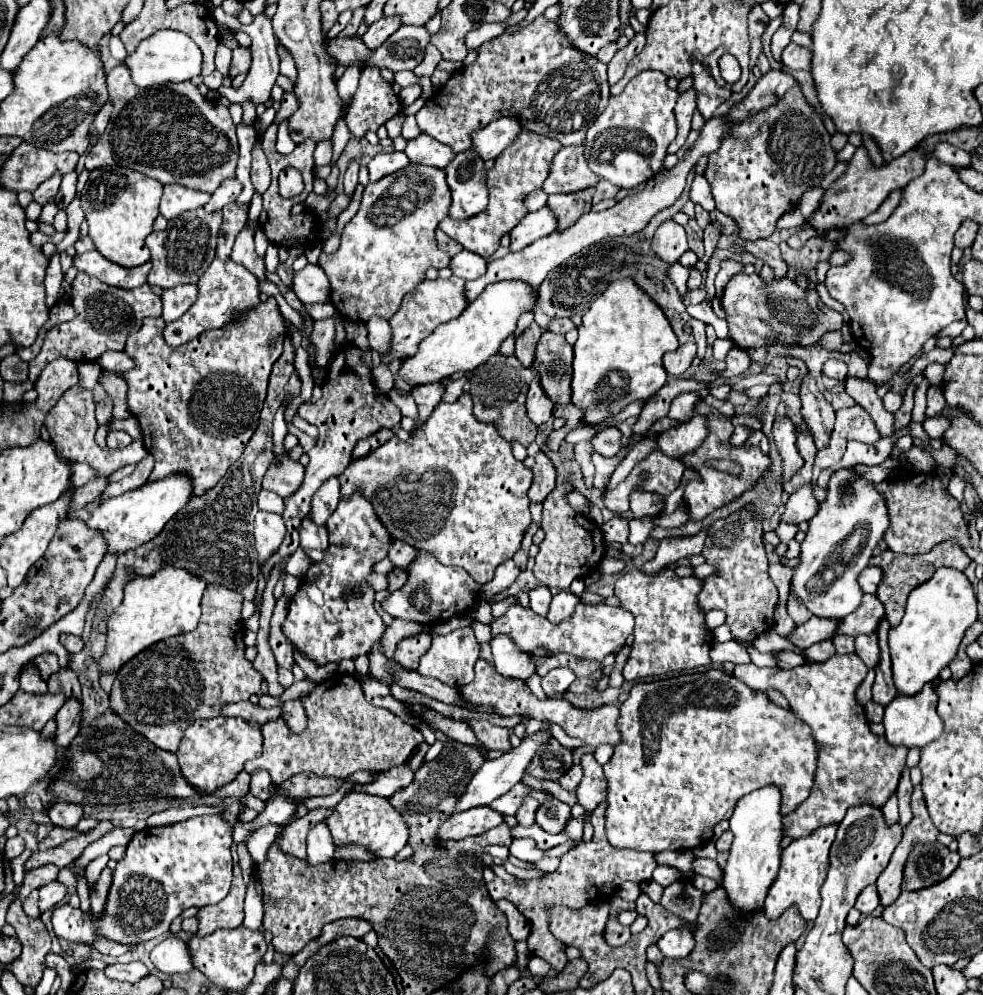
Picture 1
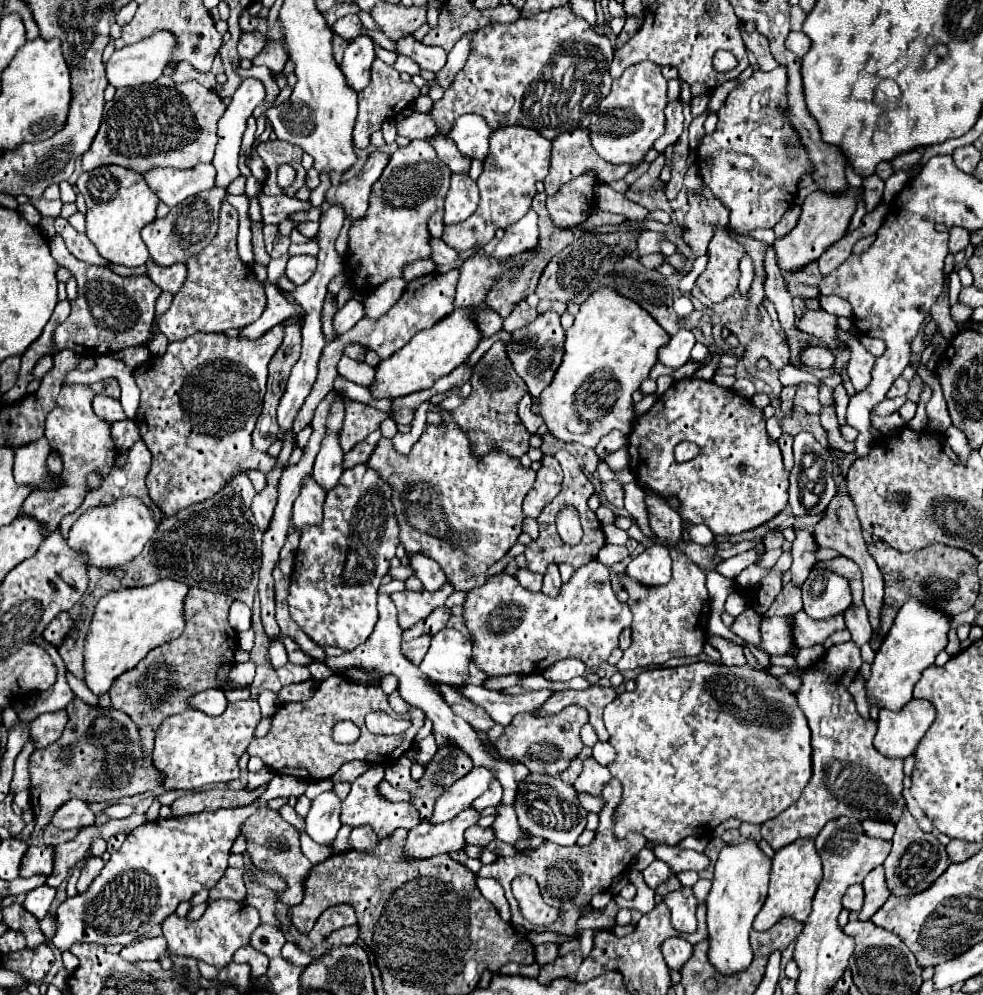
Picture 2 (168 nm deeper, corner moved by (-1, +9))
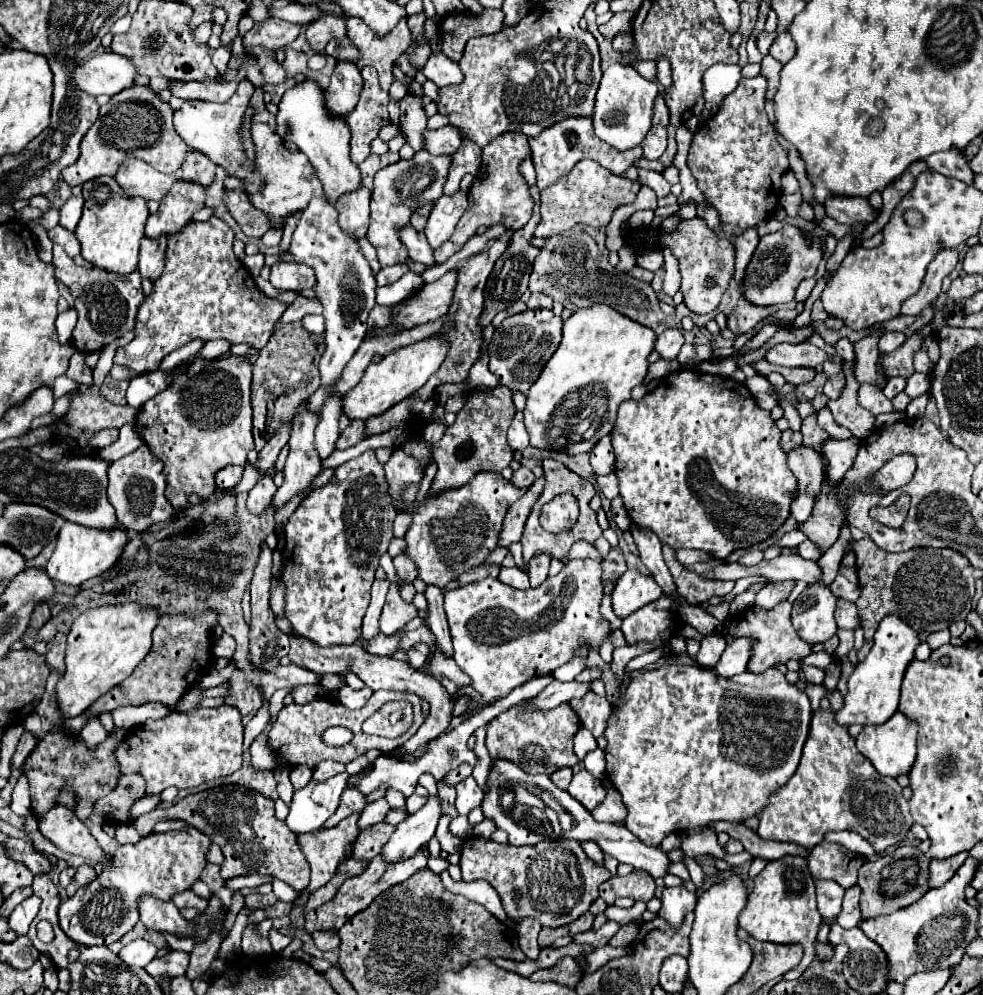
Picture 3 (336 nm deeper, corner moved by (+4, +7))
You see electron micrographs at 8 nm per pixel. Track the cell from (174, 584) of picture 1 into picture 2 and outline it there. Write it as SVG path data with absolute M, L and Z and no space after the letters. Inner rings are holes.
M164 578L150 586L114 590L96 604L84 646L86 684L94 694L108 692L114 678L128 668L134 668L152 648L174 640L184 632L184 600L188 590L188 584Z

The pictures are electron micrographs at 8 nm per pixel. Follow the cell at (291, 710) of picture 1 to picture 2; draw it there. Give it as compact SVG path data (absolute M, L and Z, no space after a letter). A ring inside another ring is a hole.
M306 680L306 682L298 682L298 684L288 684L278 692L278 698L282 704L288 702L302 702L308 700L312 696L312 692L316 690L316 682L314 680Z

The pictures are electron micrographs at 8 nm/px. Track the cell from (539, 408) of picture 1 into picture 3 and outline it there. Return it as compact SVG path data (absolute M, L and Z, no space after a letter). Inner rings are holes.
M517 412L513 418L513 424L507 432L507 442L513 450L525 450L529 446L529 438L527 438L527 430L523 426L523 412Z

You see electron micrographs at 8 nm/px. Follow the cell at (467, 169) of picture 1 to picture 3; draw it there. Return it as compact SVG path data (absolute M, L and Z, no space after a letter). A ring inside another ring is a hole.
M461 190L453 196L441 196L433 204L431 216L423 230L431 248L439 248L443 242L449 240L465 210L467 210L467 194Z

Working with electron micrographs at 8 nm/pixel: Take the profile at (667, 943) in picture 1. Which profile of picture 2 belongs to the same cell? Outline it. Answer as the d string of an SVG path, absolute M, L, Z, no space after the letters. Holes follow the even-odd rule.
M672 936L662 942L662 954L667 966L678 970L692 956L692 944L686 942L684 938Z

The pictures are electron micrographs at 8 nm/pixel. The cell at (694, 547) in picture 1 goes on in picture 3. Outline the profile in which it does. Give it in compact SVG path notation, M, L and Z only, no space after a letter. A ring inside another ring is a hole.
M629 570L617 580L613 588L613 612L623 620L645 604L655 602L661 594L661 586L651 576Z

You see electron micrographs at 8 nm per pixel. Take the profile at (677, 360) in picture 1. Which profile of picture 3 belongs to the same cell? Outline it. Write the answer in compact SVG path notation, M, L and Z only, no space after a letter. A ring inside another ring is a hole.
M669 328L669 330L665 330L663 334L657 336L655 350L661 354L661 358L673 360L673 358L677 358L683 342L685 342L683 340L683 332L677 330L677 328Z

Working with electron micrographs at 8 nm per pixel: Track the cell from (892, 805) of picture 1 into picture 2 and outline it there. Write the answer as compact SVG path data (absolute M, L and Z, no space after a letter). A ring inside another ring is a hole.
M864 820L864 832L868 832L868 836L872 838L882 838L882 840L892 840L894 836L894 826L890 822L884 820Z

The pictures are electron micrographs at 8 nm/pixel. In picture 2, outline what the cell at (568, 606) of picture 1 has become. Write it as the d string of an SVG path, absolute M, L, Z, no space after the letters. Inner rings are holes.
M552 564L552 568L548 568L548 572L544 574L544 586L542 586L542 592L550 598L556 598L560 594L560 588L562 588L562 580L560 580L560 572L558 572L558 566Z

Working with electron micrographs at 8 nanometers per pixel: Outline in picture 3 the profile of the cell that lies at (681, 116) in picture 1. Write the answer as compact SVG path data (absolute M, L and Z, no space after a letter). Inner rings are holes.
M651 126L645 140L641 142L643 158L659 160L659 156L665 152L665 146L667 146L667 130L663 126Z

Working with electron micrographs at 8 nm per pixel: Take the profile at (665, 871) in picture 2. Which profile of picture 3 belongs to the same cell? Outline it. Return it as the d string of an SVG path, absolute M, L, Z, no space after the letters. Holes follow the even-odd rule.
M631 872L627 876L613 876L611 880L603 882L599 888L599 896L611 906L619 896L629 896L633 900L649 902L655 892L655 880L647 872Z

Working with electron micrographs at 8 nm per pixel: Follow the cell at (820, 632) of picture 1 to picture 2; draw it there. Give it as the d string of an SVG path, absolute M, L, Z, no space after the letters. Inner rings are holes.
M768 616L762 620L760 632L760 650L764 650L766 654L788 654L796 648L792 634L792 616Z

